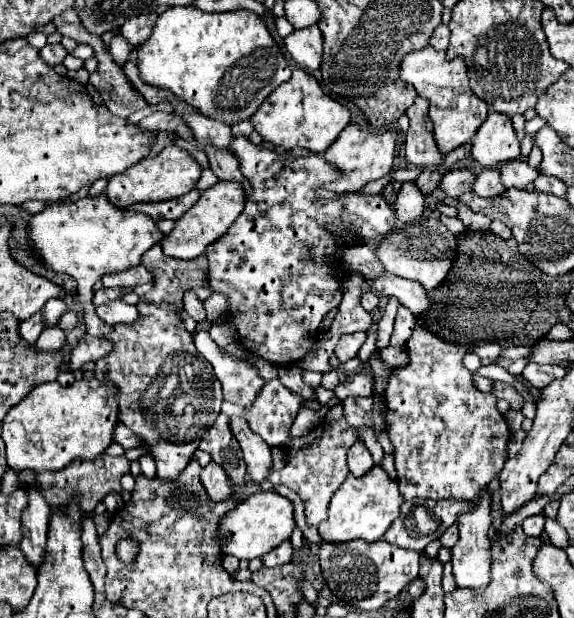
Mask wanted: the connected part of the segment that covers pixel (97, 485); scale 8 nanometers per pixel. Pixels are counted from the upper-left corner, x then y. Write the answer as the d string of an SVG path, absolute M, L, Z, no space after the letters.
M99 455L95 461L73 461L67 465L67 469L59 473L37 473L35 477L35 487L43 493L45 501L51 507L57 505L67 505L71 503L73 497L81 497L81 511L83 513L93 513L95 505L103 501L103 497L109 491L121 493L121 477L129 471L129 461L125 457L109 457L109 455Z

